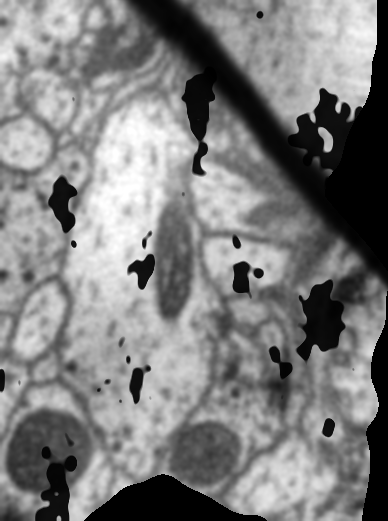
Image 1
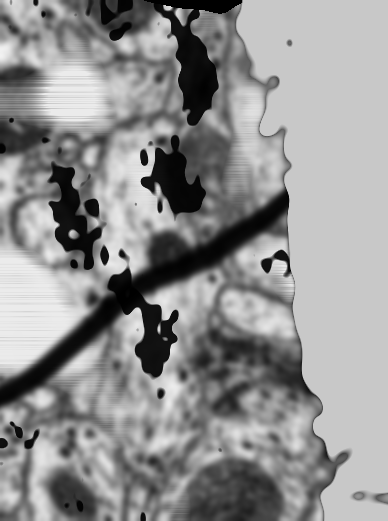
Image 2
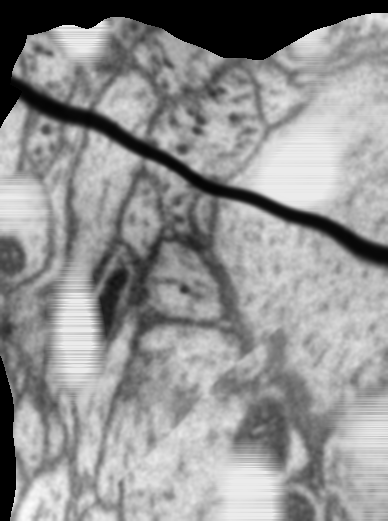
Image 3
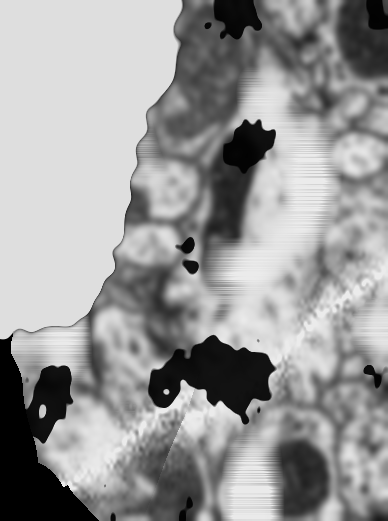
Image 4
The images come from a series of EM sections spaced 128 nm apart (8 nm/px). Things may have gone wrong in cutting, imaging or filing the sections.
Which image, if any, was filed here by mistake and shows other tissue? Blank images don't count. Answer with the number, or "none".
none

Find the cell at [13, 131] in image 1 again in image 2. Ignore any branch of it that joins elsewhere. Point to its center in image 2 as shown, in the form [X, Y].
[47, 228]

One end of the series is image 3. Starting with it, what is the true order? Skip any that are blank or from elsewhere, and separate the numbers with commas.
3, 1, 4, 2

